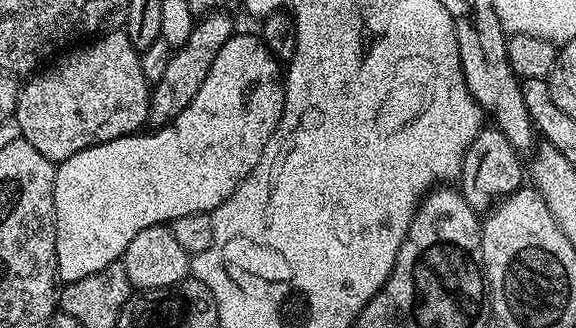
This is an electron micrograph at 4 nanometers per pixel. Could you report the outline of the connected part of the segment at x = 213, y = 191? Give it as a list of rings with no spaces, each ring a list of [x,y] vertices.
[[[236,31],[231,39],[222,43],[222,51],[218,51],[214,67],[210,67],[210,75],[206,75],[206,83],[202,83],[198,95],[194,95],[191,103],[169,125],[86,147],[86,151],[78,151],[56,165],[56,276],[61,282],[86,279],[86,275],[100,273],[106,266],[117,264],[130,239],[134,239],[138,231],[146,231],[146,227],[171,223],[191,213],[211,213],[250,175],[284,110],[281,62],[264,46],[263,40],[252,33]]]

